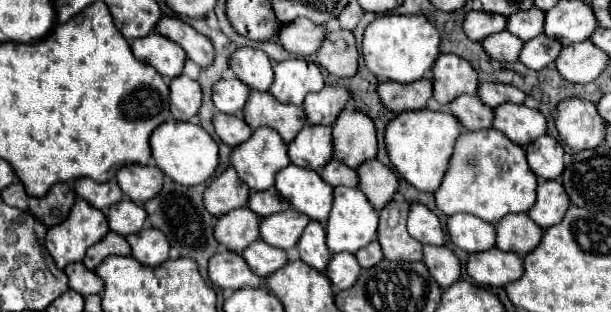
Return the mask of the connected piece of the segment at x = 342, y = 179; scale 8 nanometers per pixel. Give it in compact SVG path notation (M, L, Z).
M330 160L326 166L322 166L318 170L320 178L324 178L326 184L330 184L332 188L336 186L350 186L350 188L356 188L358 186L358 174L356 170L340 164L340 162L334 162Z

